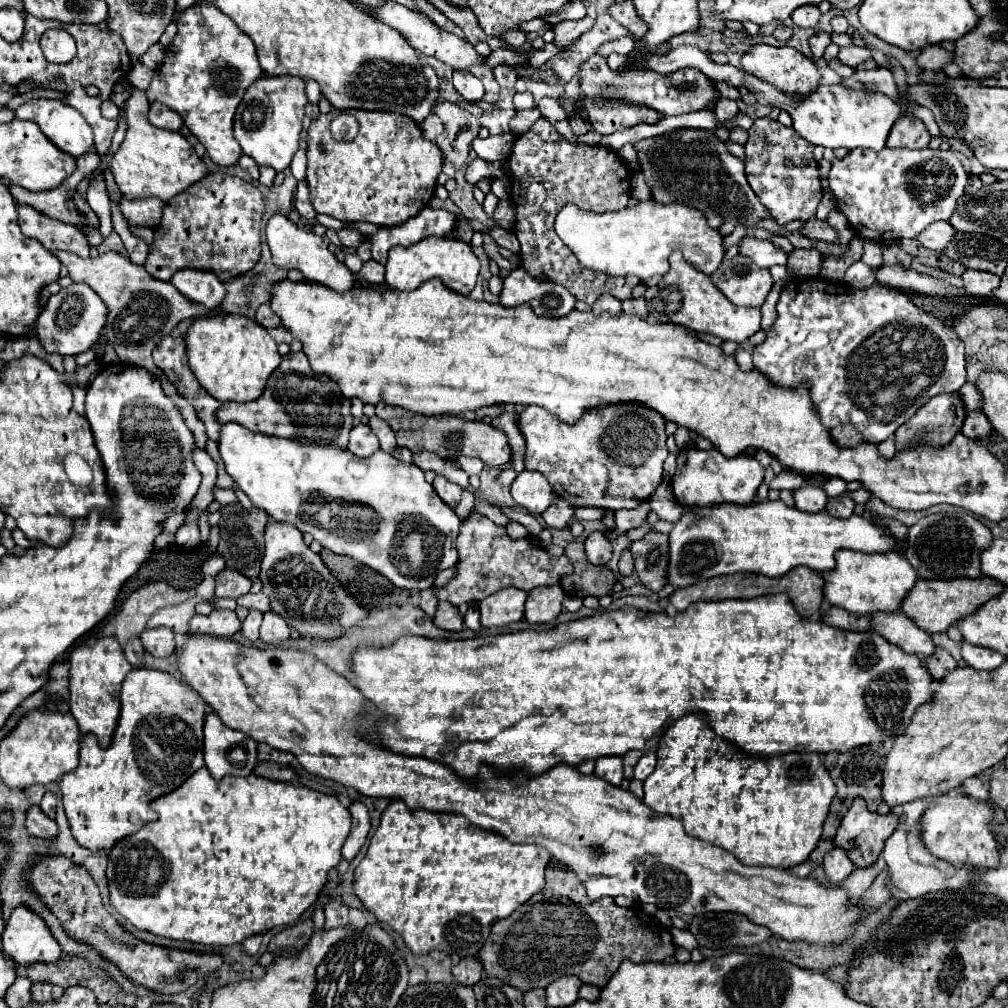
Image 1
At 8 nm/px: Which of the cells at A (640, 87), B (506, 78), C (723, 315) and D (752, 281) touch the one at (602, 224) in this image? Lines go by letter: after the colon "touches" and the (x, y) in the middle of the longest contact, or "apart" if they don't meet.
A: apart
B: apart
C: touches (686, 261)
D: touches (717, 269)

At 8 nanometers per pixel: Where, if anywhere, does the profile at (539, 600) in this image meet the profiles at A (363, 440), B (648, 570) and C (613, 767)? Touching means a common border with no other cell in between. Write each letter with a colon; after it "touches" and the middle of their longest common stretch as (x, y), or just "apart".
A: apart
B: apart
C: apart

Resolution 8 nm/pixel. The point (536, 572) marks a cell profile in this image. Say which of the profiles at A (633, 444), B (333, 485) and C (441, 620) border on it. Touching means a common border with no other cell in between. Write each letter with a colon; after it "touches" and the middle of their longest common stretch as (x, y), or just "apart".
A: apart
B: touches (455, 544)
C: touches (449, 602)

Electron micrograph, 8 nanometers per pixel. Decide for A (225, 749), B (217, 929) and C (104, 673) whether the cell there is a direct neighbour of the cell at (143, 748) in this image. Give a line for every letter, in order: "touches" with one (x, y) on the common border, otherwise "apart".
A: touches (203, 739)
B: touches (154, 810)
C: touches (117, 719)

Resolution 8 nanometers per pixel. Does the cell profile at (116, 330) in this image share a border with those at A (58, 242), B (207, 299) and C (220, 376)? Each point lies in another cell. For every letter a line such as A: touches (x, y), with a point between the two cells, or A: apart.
A: touches (74, 253)
B: touches (191, 300)
C: touches (205, 316)

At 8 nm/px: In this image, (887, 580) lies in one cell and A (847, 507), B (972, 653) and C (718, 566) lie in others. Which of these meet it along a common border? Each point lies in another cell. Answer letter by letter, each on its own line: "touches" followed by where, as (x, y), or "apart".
A: apart
B: apart
C: touches (856, 551)

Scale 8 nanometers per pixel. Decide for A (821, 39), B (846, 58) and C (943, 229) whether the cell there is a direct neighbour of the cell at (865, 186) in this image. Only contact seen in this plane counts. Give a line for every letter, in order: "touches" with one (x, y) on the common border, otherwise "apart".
A: apart
B: apart
C: touches (930, 224)

